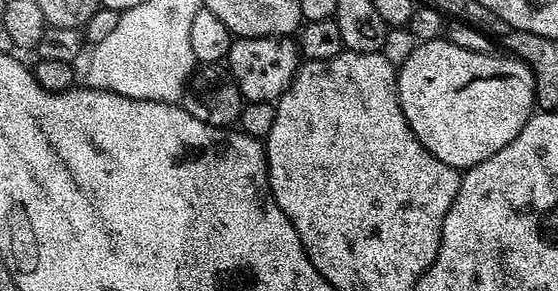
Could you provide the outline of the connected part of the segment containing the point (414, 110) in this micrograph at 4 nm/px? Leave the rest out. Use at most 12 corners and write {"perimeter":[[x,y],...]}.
{"perimeter":[[419,42],[397,68],[412,133],[455,169],[535,114],[521,59]]}

